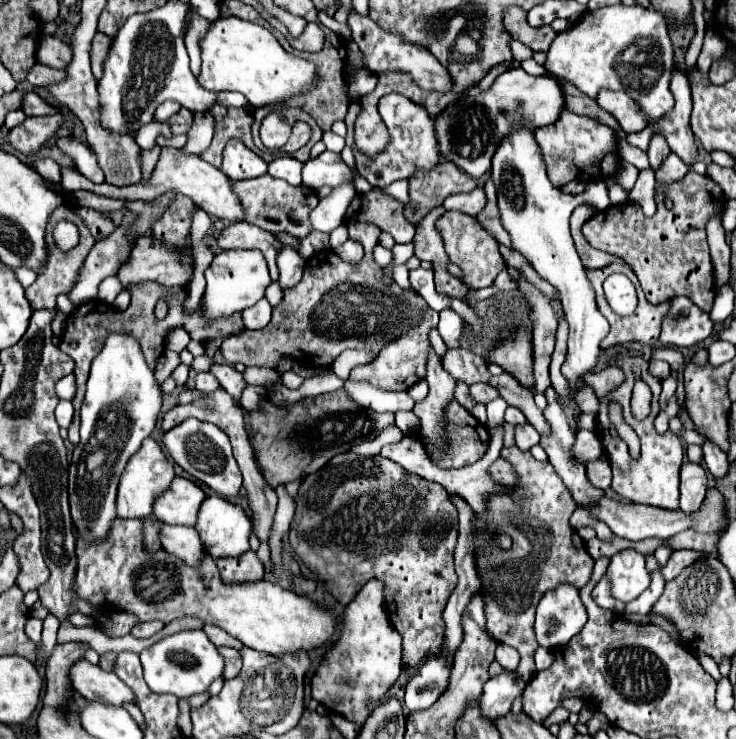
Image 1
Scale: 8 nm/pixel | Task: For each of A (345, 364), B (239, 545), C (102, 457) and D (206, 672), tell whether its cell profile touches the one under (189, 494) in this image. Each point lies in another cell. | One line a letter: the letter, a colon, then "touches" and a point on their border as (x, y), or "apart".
A: apart
B: touches (198, 510)
C: apart
D: apart

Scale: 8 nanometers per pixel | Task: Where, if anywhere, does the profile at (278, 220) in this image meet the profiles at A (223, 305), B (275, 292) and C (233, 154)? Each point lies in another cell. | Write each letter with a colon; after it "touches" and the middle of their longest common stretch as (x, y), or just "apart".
A: apart
B: apart
C: touches (249, 178)

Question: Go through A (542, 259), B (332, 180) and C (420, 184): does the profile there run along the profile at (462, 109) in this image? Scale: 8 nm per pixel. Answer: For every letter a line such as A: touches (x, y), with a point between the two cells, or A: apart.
A: touches (505, 136)
B: apart
C: touches (460, 168)

